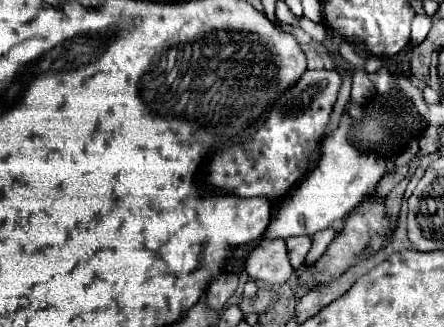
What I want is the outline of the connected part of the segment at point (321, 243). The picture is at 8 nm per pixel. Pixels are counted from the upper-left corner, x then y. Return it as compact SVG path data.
M331 227L331 229L325 229L325 231L321 231L321 233L315 233L315 235L313 235L311 251L307 253L305 263L303 263L299 269L305 269L307 265L315 263L315 261L325 253L325 249L327 249L327 245L333 241L333 237L335 237L335 229L333 229L333 227Z

